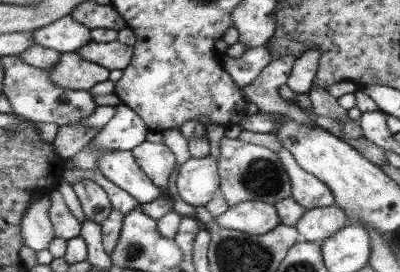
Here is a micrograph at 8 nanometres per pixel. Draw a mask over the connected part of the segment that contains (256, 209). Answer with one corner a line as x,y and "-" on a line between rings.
252,200
228,207
212,220
219,228
250,235
268,233
279,225
274,205

